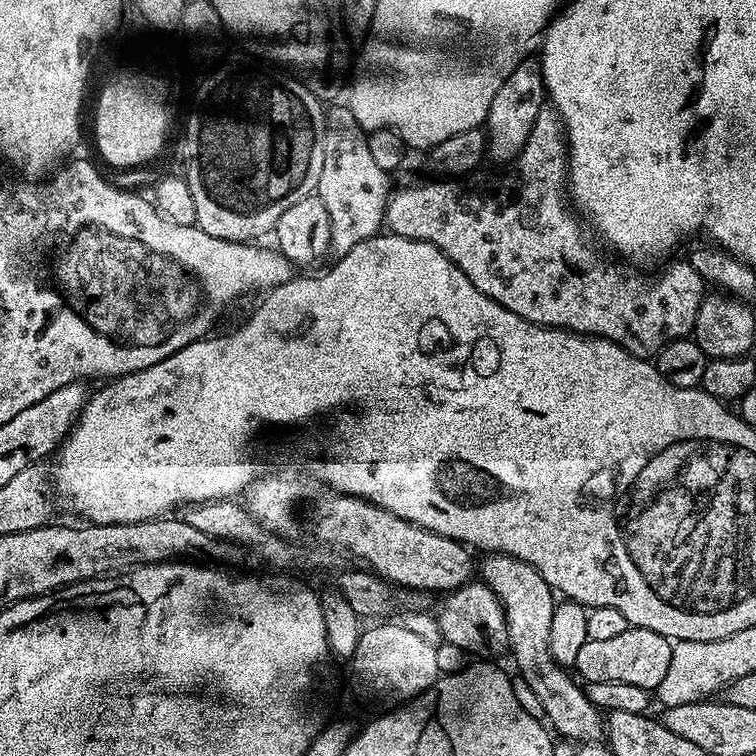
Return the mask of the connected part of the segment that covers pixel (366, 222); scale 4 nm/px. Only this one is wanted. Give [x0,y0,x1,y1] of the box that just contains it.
[315,106,394,257]

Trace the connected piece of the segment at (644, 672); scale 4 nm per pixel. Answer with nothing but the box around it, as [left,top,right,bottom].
[574,626,673,690]

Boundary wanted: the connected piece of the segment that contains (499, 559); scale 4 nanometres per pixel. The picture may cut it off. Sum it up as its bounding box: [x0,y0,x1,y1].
[478,552,606,742]

